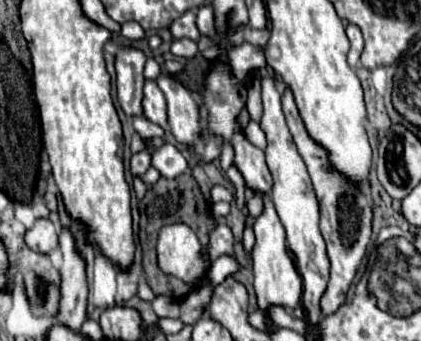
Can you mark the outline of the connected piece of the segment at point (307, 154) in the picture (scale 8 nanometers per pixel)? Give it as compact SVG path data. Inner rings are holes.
M288 88L282 96L282 110L284 110L284 116L286 116L288 128L294 136L294 144L298 146L298 152L308 166L308 172L310 172L310 178L312 178L312 184L314 184L314 190L316 190L316 196L318 196L318 202L320 202L320 230L322 230L322 236L326 240L328 256L330 256L330 262L332 262L330 282L328 282L328 288L322 296L322 310L324 310L324 314L334 314L346 302L346 292L352 286L352 280L358 272L358 266L360 266L364 252L366 252L366 246L370 242L372 204L368 202L362 188L356 188L344 176L338 176L338 172L330 170L330 164L326 164L326 152L322 152L322 148L318 148L318 144L314 144L314 140L310 140L299 111L296 110L294 96ZM364 230L366 230L366 244L356 244L358 234L364 232Z

